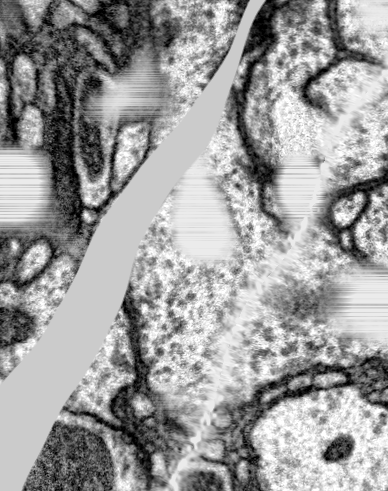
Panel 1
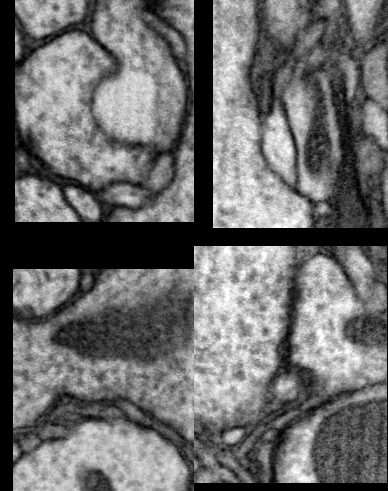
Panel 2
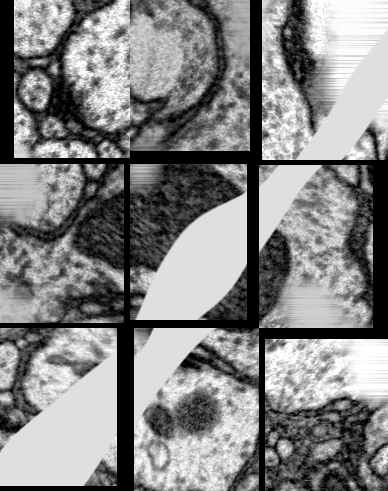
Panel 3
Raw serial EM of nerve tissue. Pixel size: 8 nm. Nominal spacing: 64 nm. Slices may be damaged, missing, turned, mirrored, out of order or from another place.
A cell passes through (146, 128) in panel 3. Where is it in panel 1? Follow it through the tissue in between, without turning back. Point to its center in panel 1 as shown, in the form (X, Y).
(270, 193)

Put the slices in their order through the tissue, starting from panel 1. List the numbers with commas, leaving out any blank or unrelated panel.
1, 2, 3

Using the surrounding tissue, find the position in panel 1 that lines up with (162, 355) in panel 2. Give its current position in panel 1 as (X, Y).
(274, 320)

